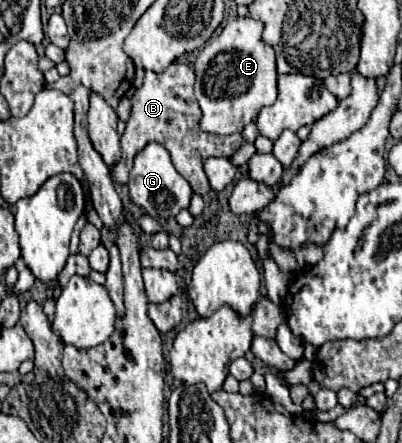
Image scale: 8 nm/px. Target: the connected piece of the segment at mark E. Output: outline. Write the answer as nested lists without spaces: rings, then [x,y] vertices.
[[[233,17],[221,27],[217,37],[211,37],[195,59],[195,97],[201,105],[201,129],[217,135],[241,133],[251,123],[259,109],[277,99],[277,67],[275,51],[261,39],[263,23],[249,17]]]

